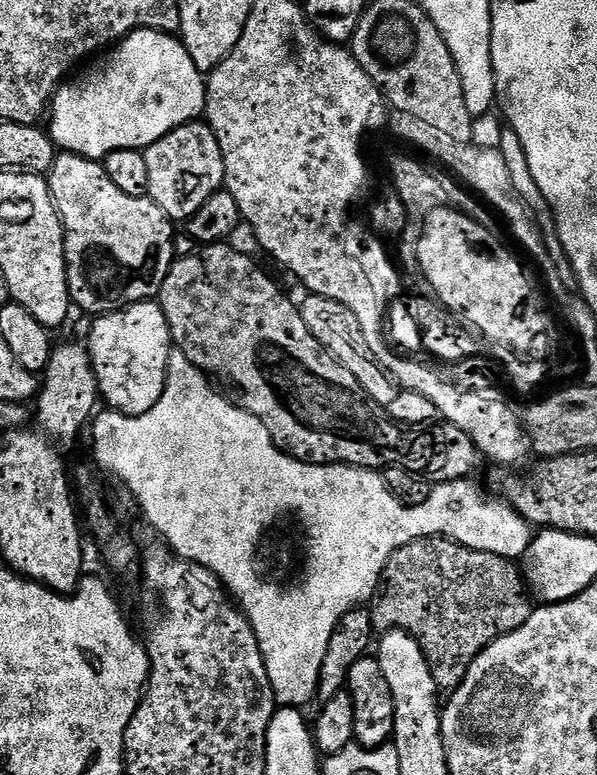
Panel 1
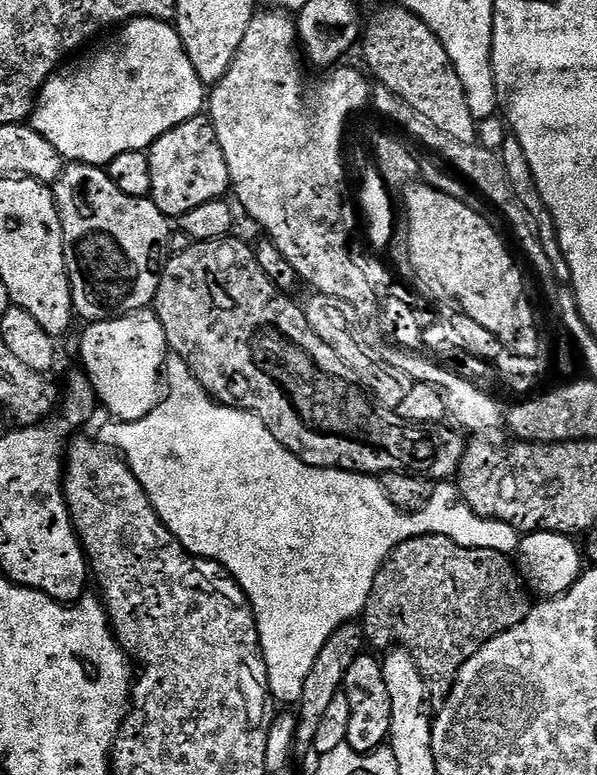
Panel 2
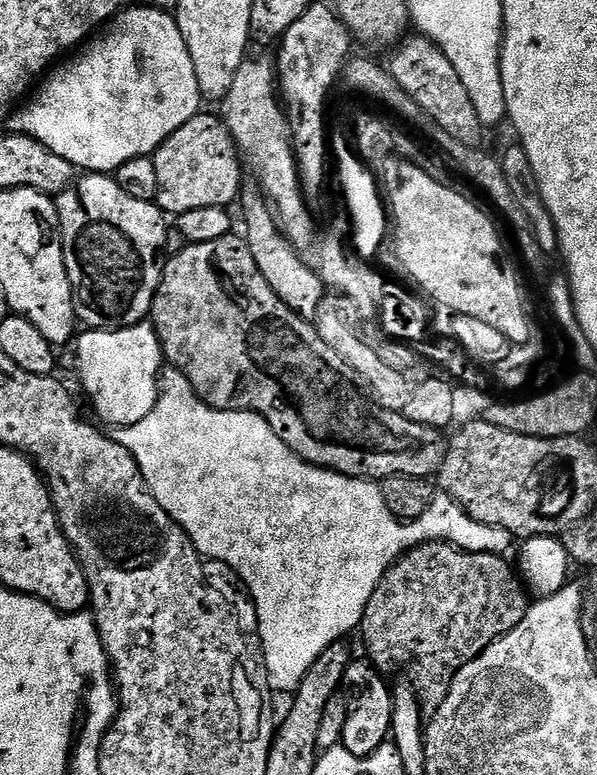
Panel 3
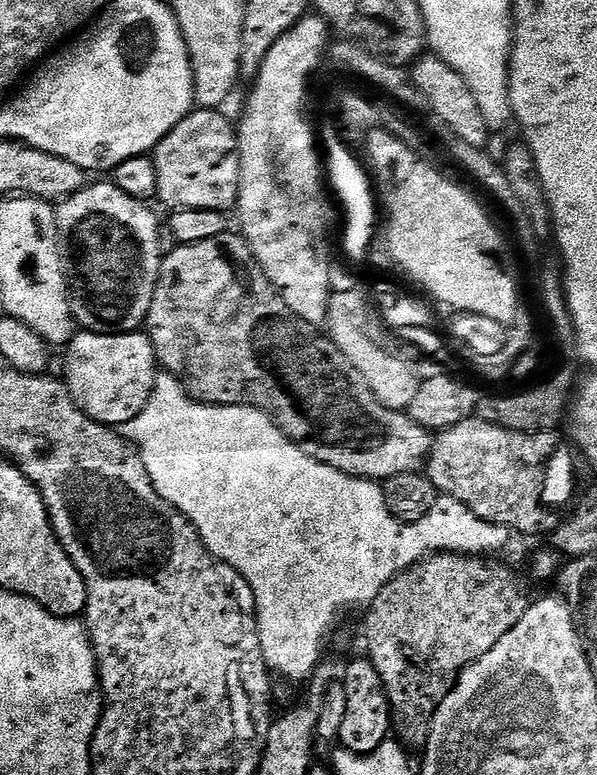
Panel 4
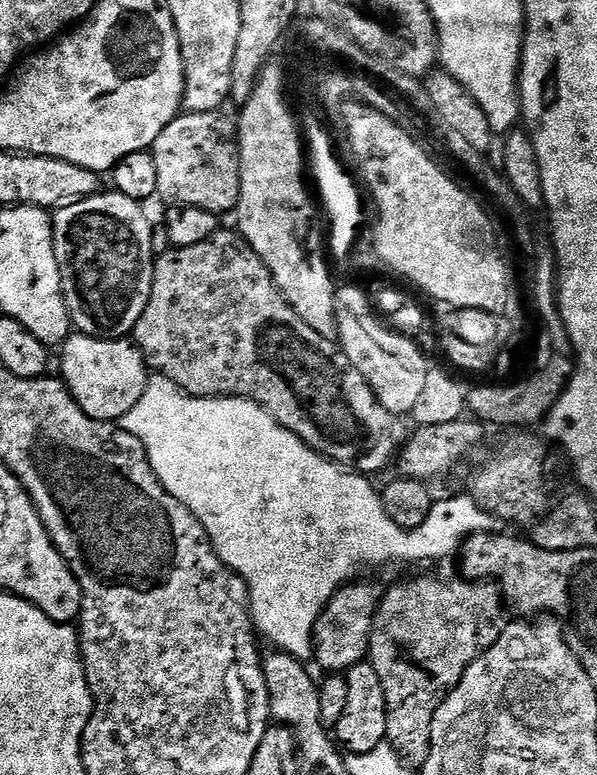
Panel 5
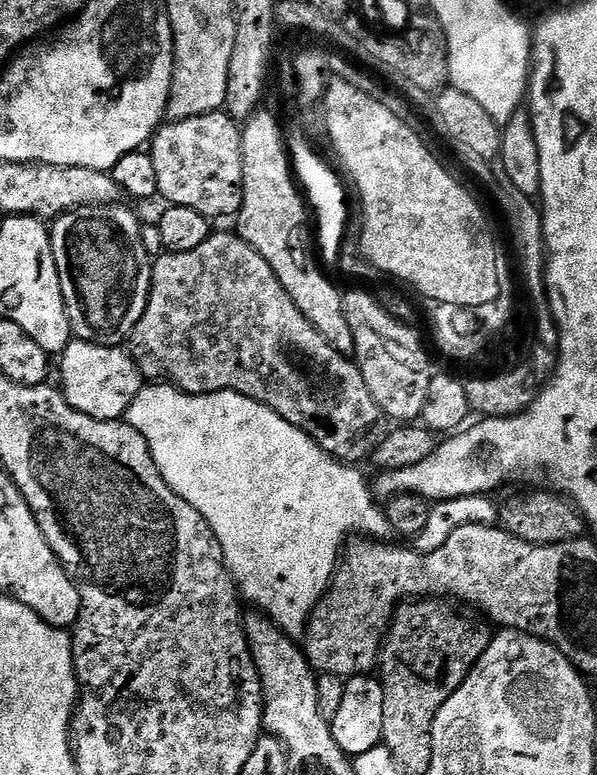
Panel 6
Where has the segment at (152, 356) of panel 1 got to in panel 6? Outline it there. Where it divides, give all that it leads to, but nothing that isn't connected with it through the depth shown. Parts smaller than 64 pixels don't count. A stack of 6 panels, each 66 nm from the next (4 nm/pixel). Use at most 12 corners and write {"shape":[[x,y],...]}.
{"shape":[[73,339],[59,360],[68,404],[127,417],[140,393],[123,347]]}

